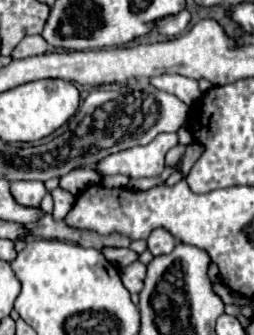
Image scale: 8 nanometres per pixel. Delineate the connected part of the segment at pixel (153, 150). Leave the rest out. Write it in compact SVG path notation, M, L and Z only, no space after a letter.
M162 133L148 145L130 147L126 151L118 151L102 159L96 165L100 175L128 175L132 179L138 177L158 177L164 171L164 155L178 143L176 133Z

